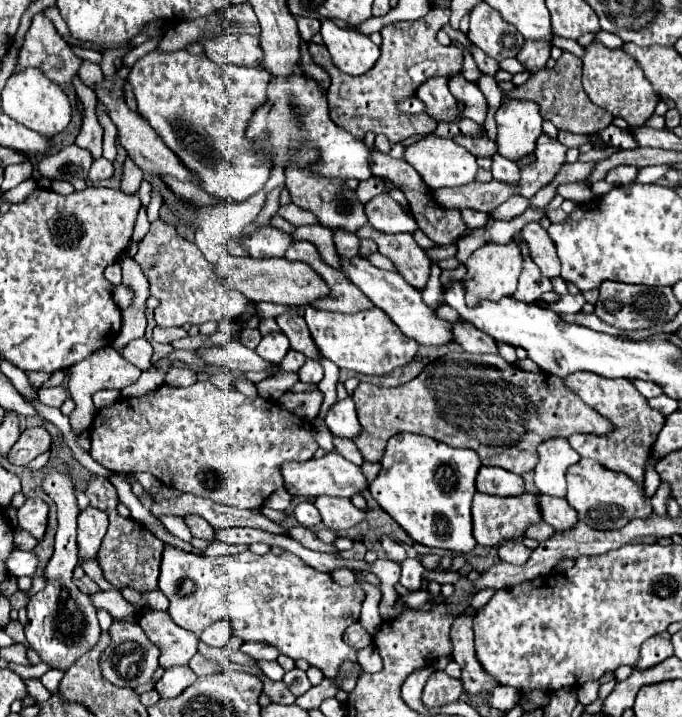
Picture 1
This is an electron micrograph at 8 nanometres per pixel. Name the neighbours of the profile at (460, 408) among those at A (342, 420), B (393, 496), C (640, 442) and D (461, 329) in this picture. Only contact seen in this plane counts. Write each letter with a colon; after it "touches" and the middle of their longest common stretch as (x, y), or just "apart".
A: touches (357, 417)
B: touches (433, 439)
C: touches (593, 409)
D: touches (487, 353)

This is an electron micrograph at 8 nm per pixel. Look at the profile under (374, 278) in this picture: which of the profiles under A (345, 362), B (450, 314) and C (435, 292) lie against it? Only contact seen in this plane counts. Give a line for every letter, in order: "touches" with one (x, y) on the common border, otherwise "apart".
A: touches (397, 325)
B: touches (441, 318)
C: touches (426, 303)

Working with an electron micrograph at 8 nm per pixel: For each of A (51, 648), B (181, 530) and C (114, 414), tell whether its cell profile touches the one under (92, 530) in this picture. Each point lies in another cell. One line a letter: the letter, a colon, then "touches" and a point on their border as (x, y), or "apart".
A: touches (76, 537)
B: apart
C: apart

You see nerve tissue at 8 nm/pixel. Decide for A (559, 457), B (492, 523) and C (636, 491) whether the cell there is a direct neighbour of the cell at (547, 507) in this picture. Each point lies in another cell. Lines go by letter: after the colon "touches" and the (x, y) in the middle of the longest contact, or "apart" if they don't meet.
A: touches (552, 495)
B: touches (539, 507)
C: touches (572, 508)

